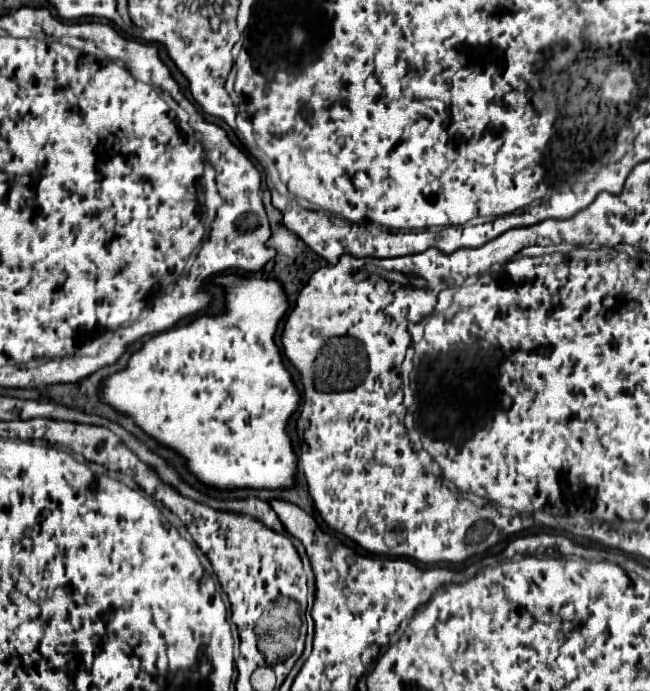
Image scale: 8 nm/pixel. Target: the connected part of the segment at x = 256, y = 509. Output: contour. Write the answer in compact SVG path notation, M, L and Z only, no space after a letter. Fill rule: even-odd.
M208 497L208 505L218 509L218 511L228 511L228 513L238 513L238 515L252 517L252 519L264 523L268 529L272 529L276 533L286 533L278 515L272 511L272 507L266 501L260 501L256 497L248 497L244 501L218 501L218 499Z

